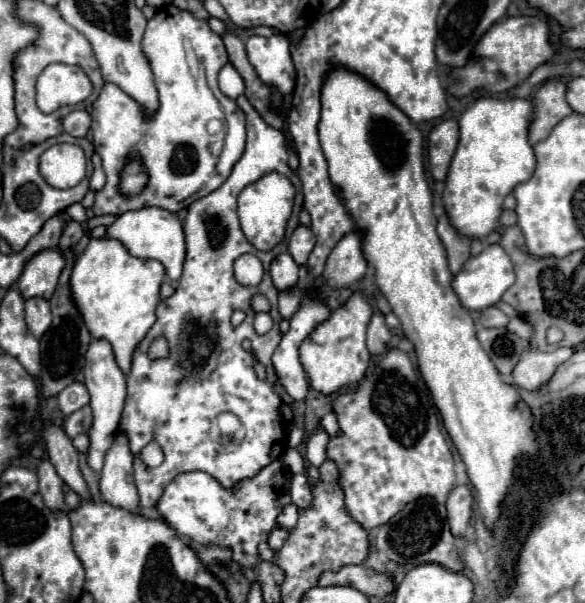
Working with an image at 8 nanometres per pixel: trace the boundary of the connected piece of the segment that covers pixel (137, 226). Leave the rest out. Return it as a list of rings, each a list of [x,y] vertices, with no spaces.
[[[141,208],[141,210],[129,210],[109,226],[107,234],[103,238],[115,238],[119,240],[131,256],[143,258],[143,260],[159,260],[165,266],[165,274],[169,280],[179,280],[185,260],[185,236],[181,222],[171,212],[161,212],[161,208]]]

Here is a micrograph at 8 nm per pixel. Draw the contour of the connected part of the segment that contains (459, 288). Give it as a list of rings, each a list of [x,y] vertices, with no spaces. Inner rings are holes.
[[[493,244],[493,246],[487,246],[481,254],[469,258],[465,266],[453,276],[451,286],[467,310],[485,310],[489,306],[495,306],[501,300],[501,296],[513,284],[513,280],[515,280],[515,272],[509,256],[499,244]]]

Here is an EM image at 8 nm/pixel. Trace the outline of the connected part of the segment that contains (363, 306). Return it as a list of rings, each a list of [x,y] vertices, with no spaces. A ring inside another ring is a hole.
[[[353,292],[349,300],[331,312],[331,316],[321,322],[303,342],[299,348],[301,364],[309,376],[309,382],[315,390],[323,394],[333,394],[341,386],[357,384],[361,376],[365,374],[365,368],[369,366],[369,350],[365,346],[365,328],[369,324],[369,316],[373,314],[373,308],[365,300],[361,292]]]

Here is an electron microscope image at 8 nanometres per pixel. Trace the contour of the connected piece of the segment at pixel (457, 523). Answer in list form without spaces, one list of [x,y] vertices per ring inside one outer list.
[[[459,484],[451,490],[447,496],[447,512],[449,512],[449,524],[453,528],[455,536],[463,536],[469,520],[471,520],[471,508],[473,508],[473,492],[469,486]]]

